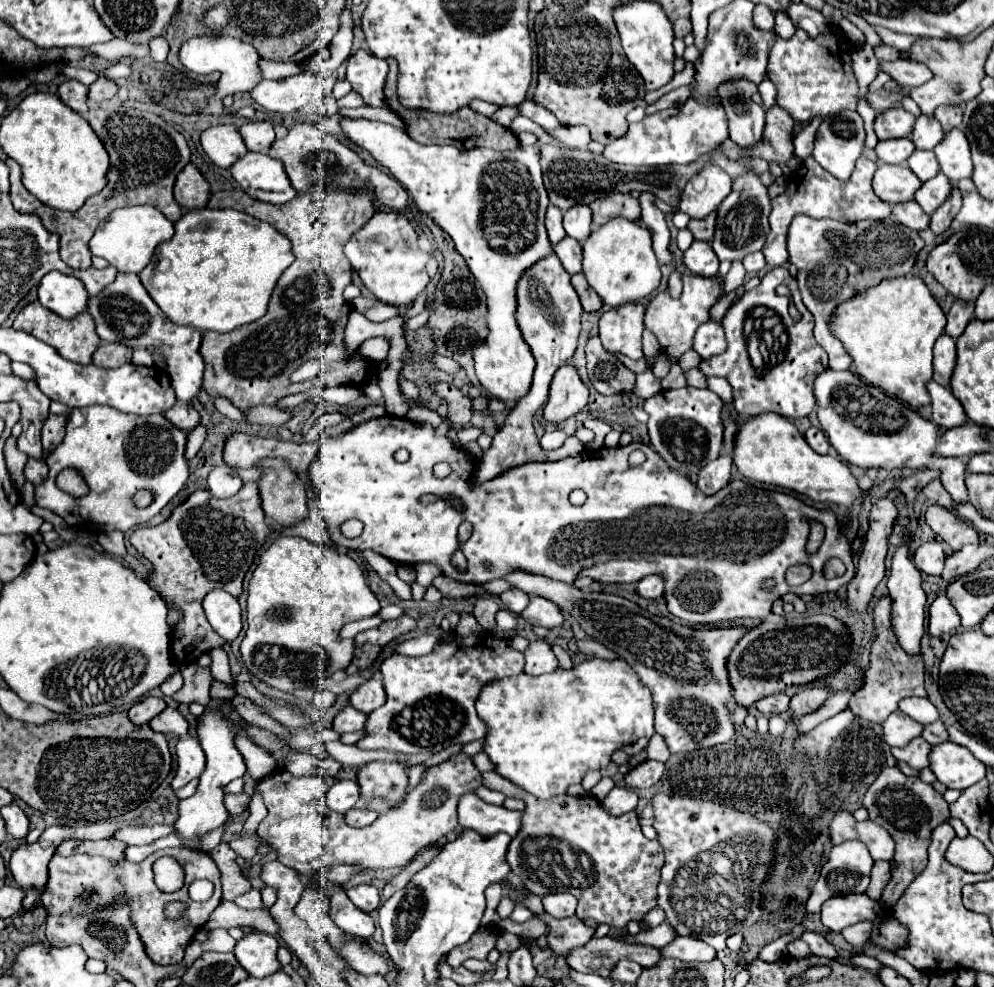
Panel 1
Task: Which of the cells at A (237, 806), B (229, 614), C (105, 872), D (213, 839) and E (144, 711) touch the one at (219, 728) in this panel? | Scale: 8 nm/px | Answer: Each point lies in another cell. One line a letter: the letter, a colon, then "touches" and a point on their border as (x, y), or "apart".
A: touches (224, 805)
B: apart
C: touches (191, 849)
D: touches (212, 831)
E: apart

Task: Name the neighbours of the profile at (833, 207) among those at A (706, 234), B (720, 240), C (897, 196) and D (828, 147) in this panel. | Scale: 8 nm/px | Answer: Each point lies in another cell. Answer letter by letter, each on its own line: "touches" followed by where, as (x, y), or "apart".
A: apart
B: touches (768, 225)
C: touches (873, 188)
D: touches (831, 173)

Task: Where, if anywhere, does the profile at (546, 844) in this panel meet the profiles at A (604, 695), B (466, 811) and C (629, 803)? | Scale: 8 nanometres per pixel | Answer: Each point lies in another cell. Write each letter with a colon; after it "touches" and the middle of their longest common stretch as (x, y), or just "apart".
A: touches (527, 790)
B: touches (521, 825)
C: touches (614, 815)

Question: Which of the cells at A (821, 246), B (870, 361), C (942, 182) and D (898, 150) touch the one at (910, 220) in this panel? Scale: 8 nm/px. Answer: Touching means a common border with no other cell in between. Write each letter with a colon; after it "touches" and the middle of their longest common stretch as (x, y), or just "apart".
A: touches (906, 226)
B: apart
C: touches (921, 207)
D: apart

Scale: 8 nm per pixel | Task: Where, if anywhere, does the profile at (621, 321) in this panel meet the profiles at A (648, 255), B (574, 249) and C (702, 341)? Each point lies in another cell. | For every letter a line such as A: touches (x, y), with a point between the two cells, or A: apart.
A: touches (622, 305)
B: apart
C: apart

